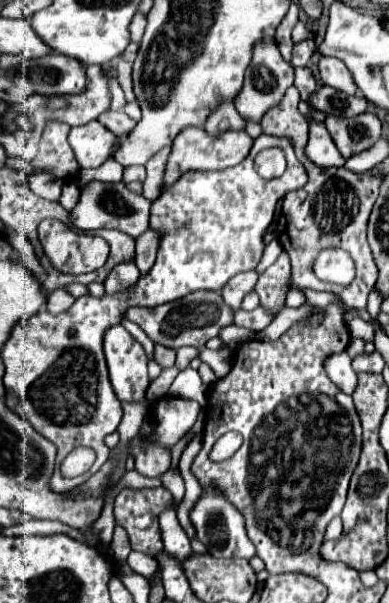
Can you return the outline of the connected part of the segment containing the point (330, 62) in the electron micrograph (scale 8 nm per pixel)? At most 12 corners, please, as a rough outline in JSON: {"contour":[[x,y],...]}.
{"contour":[[338,58],[318,62],[322,84],[354,94],[350,70]]}

